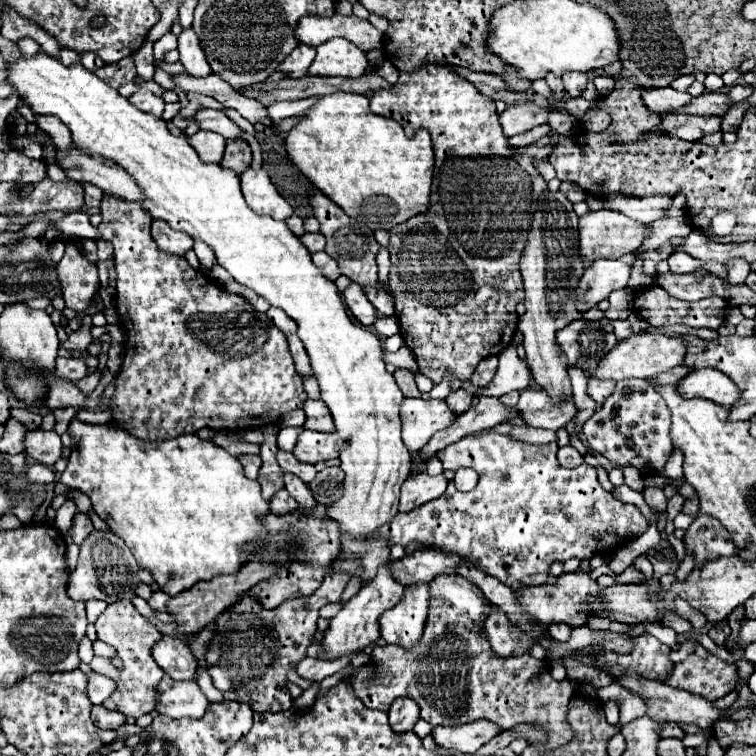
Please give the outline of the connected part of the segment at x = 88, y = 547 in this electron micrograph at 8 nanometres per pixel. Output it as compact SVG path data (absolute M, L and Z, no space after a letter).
M93 529L83 541L83 551L79 553L79 563L75 573L69 575L69 587L67 587L69 597L75 601L103 599L107 603L115 603L121 599L133 599L135 589L139 585L141 585L139 565L131 549L125 545L125 541L117 537L113 531Z

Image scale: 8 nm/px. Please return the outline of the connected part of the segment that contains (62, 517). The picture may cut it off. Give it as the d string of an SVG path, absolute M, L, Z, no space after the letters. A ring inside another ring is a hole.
M67 499L67 501L57 509L57 529L59 529L61 533L65 533L65 531L69 529L71 519L73 519L75 513L77 513L77 507L75 507L75 503L73 503L71 499Z

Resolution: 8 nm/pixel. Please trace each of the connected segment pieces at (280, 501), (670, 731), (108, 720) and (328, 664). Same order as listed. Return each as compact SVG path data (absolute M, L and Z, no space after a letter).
M285 489L277 491L277 493L275 493L275 499L271 499L269 505L271 505L271 511L273 511L275 515L287 515L287 513L299 509L299 503L297 503Z
M665 723L663 731L659 731L661 737L675 737L675 739L683 739L685 731L677 725L677 723Z
M95 705L91 711L91 721L99 729L115 729L115 727L121 727L127 721L127 717L123 717L123 713L109 711L103 705Z
M347 653L347 655L341 655L337 659L313 659L313 657L305 657L299 667L297 667L297 673L309 681L323 681L325 677L329 675L335 675L339 673L341 669L349 667L351 665L351 659L353 655L357 653Z

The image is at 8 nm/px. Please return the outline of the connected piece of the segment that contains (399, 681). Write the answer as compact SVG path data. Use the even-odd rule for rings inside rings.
M439 575L429 585L429 619L425 623L423 639L411 649L383 645L375 647L371 653L371 661L353 671L351 683L359 699L371 709L389 711L391 703L397 697L409 697L421 707L421 717L437 725L459 725L475 719L489 719L497 723L501 729L513 729L519 723L539 723L549 733L549 741L545 745L537 745L539 749L555 749L565 745L573 733L567 727L565 715L569 699L573 697L573 687L567 681L555 681L547 669L547 665L535 657L517 655L515 659L495 659L491 655L491 647L487 647L487 639L483 639L483 611L487 611L487 599L481 595L479 587L463 579L461 575Z

